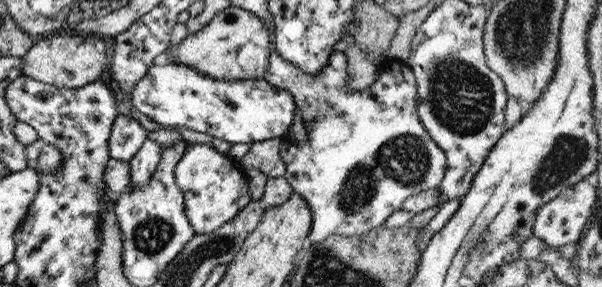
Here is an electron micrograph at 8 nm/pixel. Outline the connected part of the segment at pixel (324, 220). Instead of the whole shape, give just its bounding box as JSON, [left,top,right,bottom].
[262,47,445,242]

